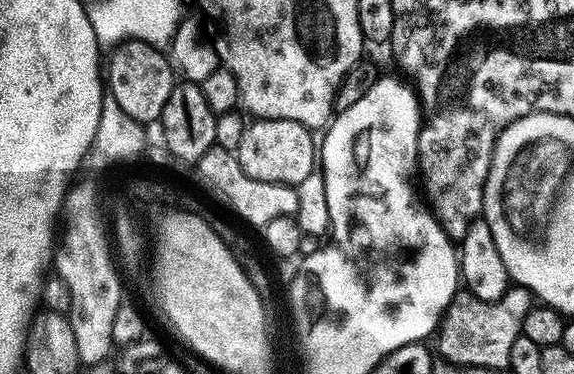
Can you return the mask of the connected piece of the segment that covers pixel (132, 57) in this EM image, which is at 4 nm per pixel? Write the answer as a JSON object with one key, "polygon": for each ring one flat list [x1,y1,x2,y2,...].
{"polygon":[[124,41,113,50,108,69,108,93,116,99,123,114,133,121,147,123,157,122,162,116,168,95,176,84,176,74,167,54,143,41]]}

